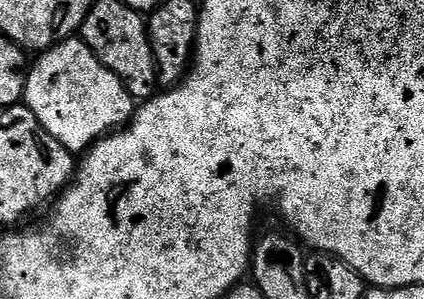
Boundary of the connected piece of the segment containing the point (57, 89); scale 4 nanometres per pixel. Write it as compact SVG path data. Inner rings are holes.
M78 37L60 40L38 55L35 67L25 78L25 105L37 120L66 150L79 156L100 138L130 123L136 109L133 96L108 66Z

